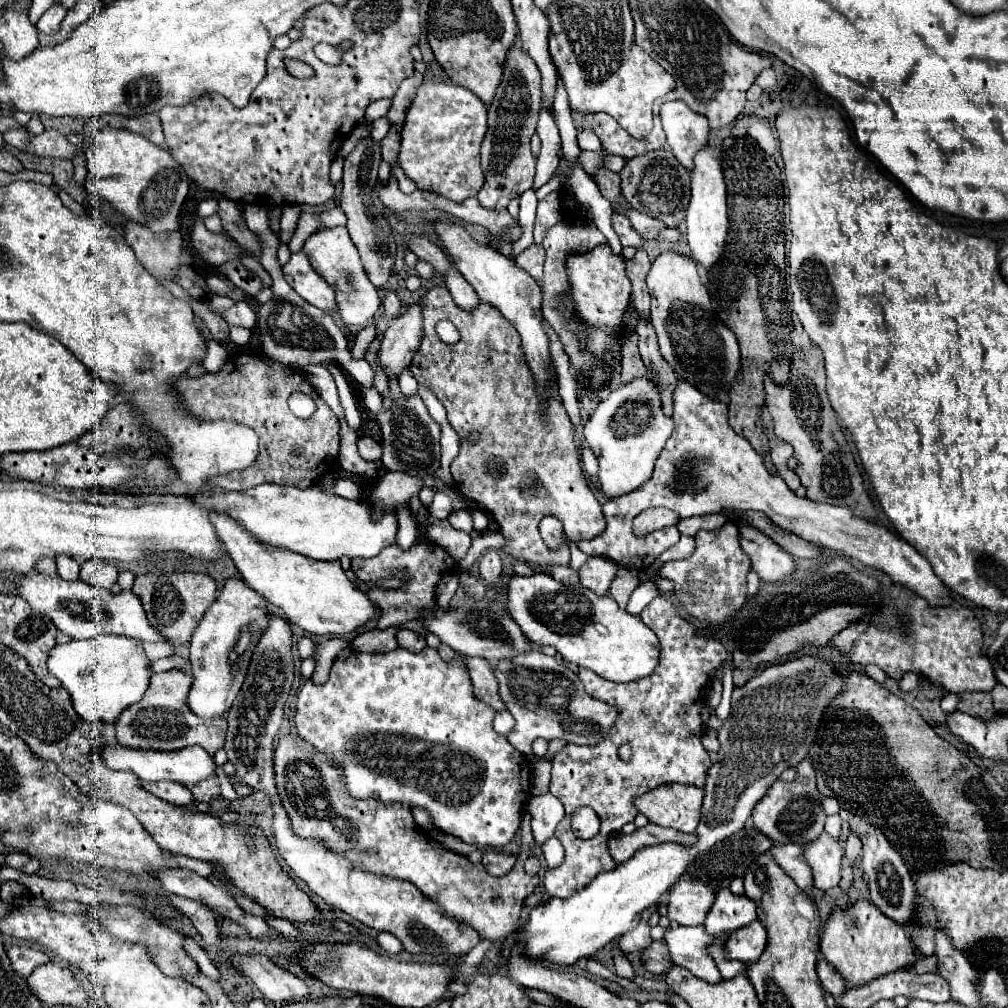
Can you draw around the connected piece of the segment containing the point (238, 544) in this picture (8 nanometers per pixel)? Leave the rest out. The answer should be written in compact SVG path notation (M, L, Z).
M211 514L211 522L247 586L265 596L269 604L281 608L305 632L317 636L351 634L375 618L377 606L345 576L339 560L313 560L295 552L261 546L239 524L221 514Z

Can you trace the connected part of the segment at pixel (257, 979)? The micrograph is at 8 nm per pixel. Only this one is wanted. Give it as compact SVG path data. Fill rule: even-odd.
M235 956L235 968L251 978L261 994L271 1002L303 1000L309 994L303 980L279 968L267 956Z

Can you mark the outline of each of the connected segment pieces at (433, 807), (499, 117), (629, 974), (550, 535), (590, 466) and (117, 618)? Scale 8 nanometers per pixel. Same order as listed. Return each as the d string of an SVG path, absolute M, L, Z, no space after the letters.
M395 648L395 650L385 652L385 654L351 652L347 658L335 658L335 662L331 666L331 672L329 672L329 680L325 684L315 684L313 680L307 680L301 686L299 694L297 694L295 728L297 728L297 734L305 742L313 744L323 756L327 756L331 762L335 762L343 768L343 782L345 782L347 792L353 798L357 798L357 800L373 798L381 804L403 804L403 806L409 806L409 808L423 808L423 810L429 812L429 816L433 820L433 826L437 830L441 830L445 834L451 834L451 836L455 836L455 838L459 838L467 844L501 848L519 830L521 814L523 814L523 808L529 800L531 764L525 756L521 756L519 752L515 752L515 748L511 748L511 744L505 736L499 736L493 730L493 716L495 716L495 710L475 698L473 684L471 684L471 678L469 678L469 672L467 672L465 664L461 664L459 660L449 660L449 662L443 660L439 656L437 648L425 648L419 654L413 654L405 648Z
M513 46L507 54L503 80L493 102L489 104L489 130L481 144L481 168L485 172L485 184L481 186L477 198L485 208L507 208L511 198L533 188L535 158L531 154L529 140L535 134L537 114L541 108L539 80L541 76L535 68L535 62L523 54L519 46Z
M613 941L611 945L613 961L617 975L623 978L632 979L635 975L635 971L632 965L628 964L630 963L630 961L627 959L626 956L624 956L625 954L621 951L616 941Z
M545 516L539 522L539 532L541 532L541 536L543 536L543 540L547 542L549 548L557 548L559 542L563 540L563 532L561 532L559 520L555 520L553 516Z
M581 448L581 462L583 462L583 470L589 474L589 476L595 476L597 474L597 460L595 460L595 454L589 450L589 448Z
M37 572L31 576L17 578L17 586L19 596L23 596L35 610L47 614L61 632L75 640L93 638L97 634L115 634L139 642L169 642L161 632L157 632L149 624L139 596L135 596L131 590L111 594L103 588L91 588L91 584L83 584L83 580L67 582L59 576L49 578Z

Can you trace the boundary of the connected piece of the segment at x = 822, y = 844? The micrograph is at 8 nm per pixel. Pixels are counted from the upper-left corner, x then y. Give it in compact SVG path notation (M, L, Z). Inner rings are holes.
M823 832L819 840L815 840L815 844L807 844L803 850L807 852L807 860L811 860L815 888L829 890L829 888L839 886L841 860L843 860L841 844Z

